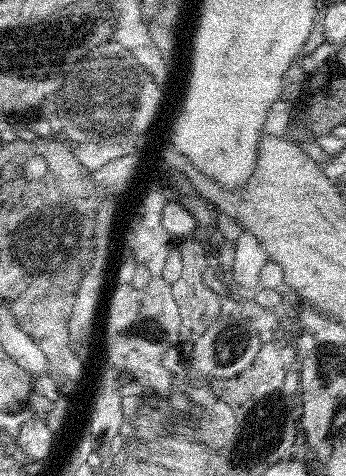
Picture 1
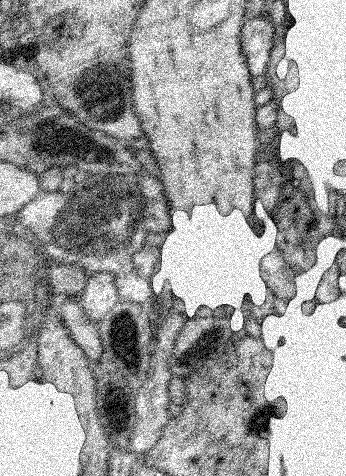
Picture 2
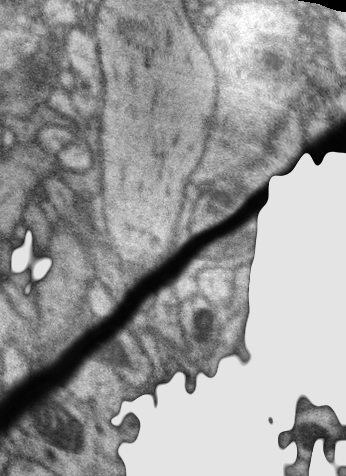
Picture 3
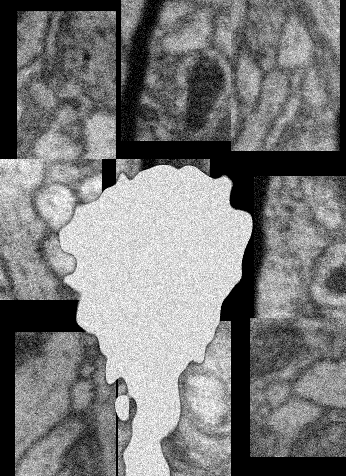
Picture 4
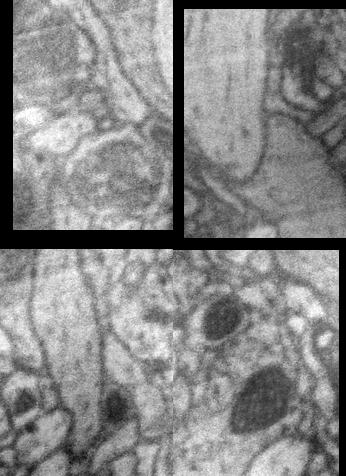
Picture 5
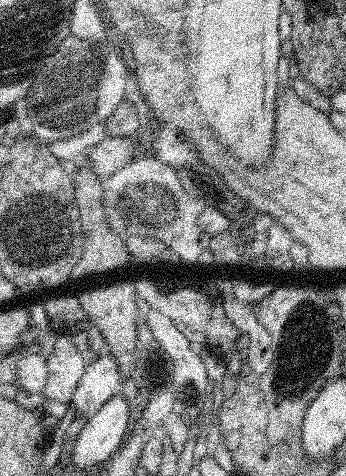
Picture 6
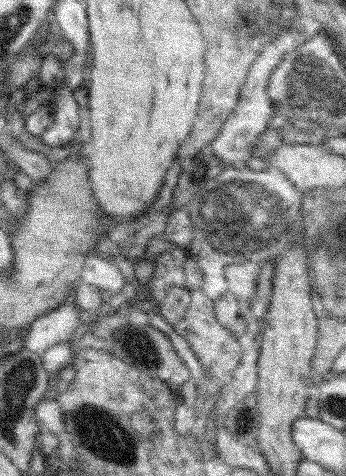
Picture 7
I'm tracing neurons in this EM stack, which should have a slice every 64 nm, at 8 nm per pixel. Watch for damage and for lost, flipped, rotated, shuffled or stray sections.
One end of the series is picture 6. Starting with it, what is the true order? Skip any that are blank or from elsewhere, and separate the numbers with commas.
6, 1, 5, 7, 3, 2, 4

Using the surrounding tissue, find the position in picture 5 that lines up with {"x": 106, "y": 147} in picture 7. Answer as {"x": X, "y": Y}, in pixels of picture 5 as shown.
{"x": 252, "y": 117}

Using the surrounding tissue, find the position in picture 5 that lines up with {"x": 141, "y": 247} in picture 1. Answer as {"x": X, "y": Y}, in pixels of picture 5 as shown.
{"x": 152, "y": 216}

